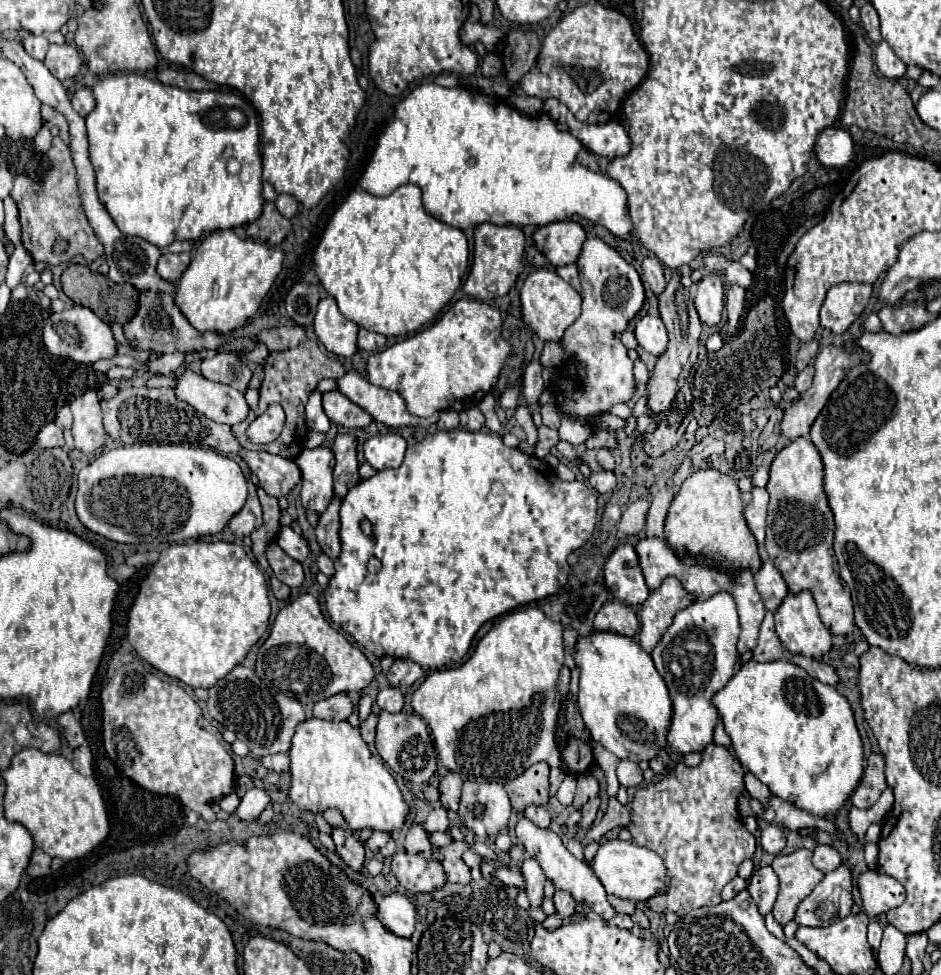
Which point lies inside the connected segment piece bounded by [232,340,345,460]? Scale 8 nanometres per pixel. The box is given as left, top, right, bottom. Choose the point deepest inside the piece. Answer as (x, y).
(290, 377)

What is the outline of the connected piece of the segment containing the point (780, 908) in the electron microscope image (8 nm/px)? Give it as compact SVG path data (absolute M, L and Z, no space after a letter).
M801 848L789 856L777 856L771 866L781 882L773 916L777 924L783 926L795 916L797 904L811 894L811 890L823 880L825 874L813 866L812 852L806 848Z

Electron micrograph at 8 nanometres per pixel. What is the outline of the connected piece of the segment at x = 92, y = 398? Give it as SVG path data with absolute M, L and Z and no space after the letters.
M93 390L85 392L83 396L71 402L73 412L73 428L71 434L75 438L75 448L81 452L95 452L107 440L107 432L101 422L101 408L99 398Z

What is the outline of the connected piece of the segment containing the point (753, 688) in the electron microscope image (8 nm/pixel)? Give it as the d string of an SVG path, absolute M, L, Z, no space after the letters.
M749 660L737 670L727 686L713 696L713 706L721 716L741 766L767 784L775 796L789 800L811 814L831 816L857 788L863 774L863 746L849 702L837 694L833 686L811 678L803 668L789 660Z

